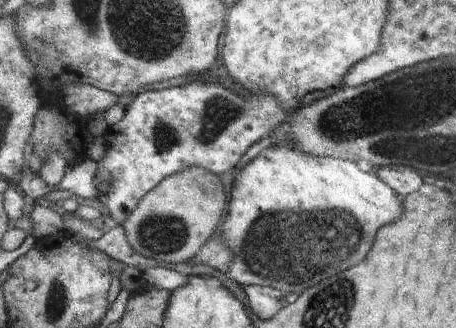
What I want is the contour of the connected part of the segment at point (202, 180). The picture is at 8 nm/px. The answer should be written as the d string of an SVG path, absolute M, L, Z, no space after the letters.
M189 165L166 176L146 192L121 225L137 254L153 258L159 266L169 268L170 264L190 262L217 232L227 206L227 188L221 185L219 175L197 165Z

